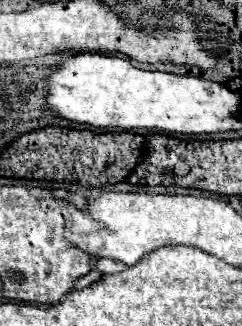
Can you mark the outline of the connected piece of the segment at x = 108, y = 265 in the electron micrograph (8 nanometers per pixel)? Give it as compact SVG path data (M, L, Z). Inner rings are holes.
M98 259L98 263L96 263L96 271L100 271L100 273L118 273L124 269L126 269L124 263L112 261L112 259Z

